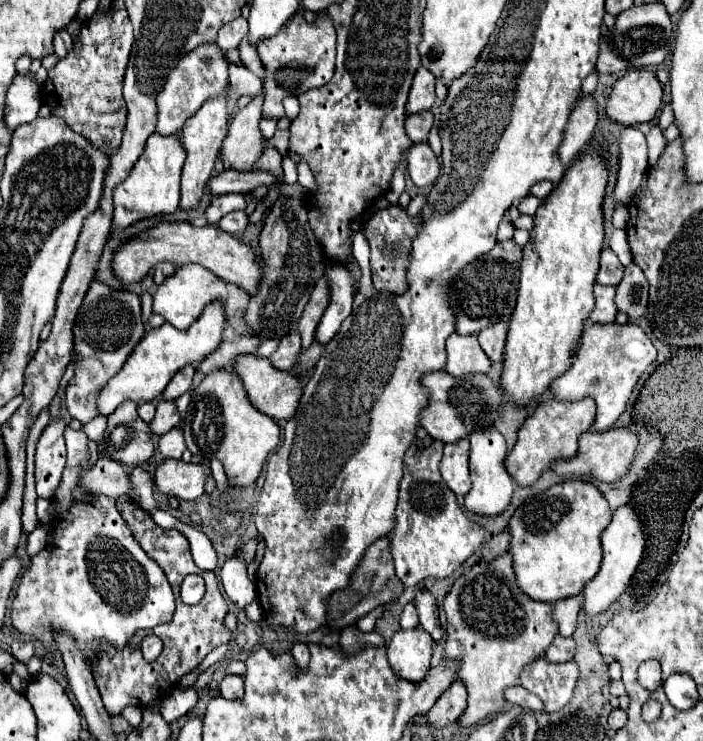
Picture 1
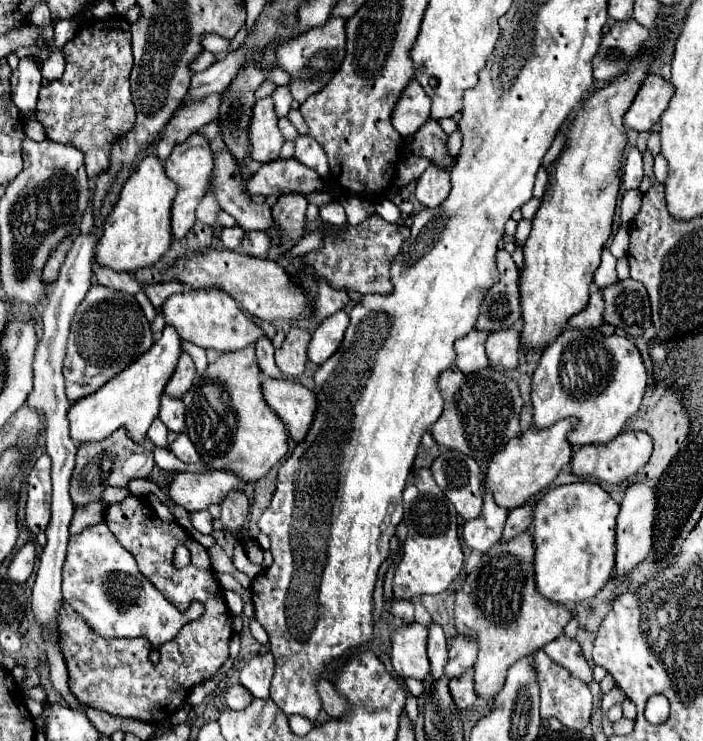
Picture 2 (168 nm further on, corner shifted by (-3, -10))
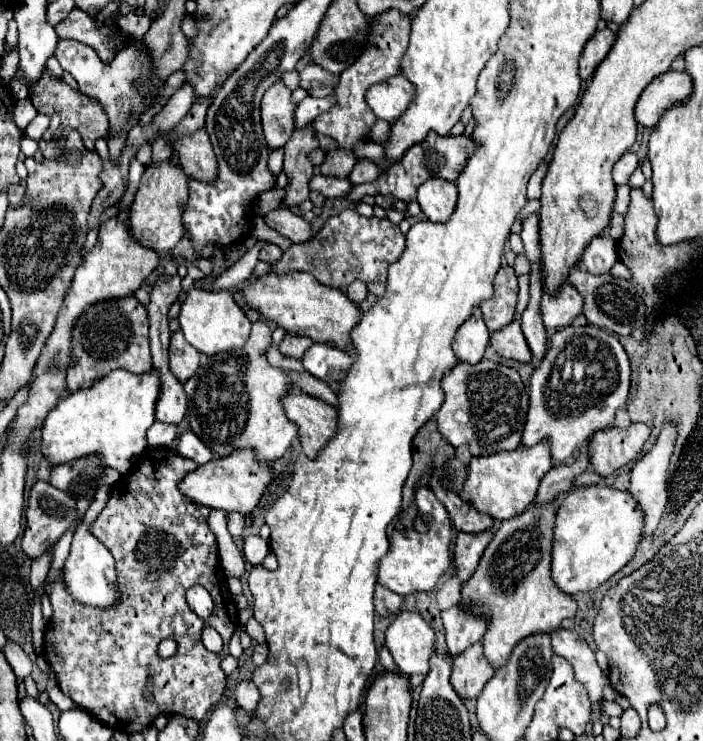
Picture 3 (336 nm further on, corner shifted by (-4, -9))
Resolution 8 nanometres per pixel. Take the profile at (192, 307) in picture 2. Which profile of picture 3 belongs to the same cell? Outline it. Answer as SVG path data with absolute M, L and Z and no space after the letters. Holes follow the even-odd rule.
M192 288L182 302L180 310L180 328L184 332L184 338L200 352L214 356L218 352L228 352L232 348L244 346L244 342L250 336L250 320L244 314L244 310L234 302L232 294L228 290L218 290L218 292L208 292L208 290L198 290Z

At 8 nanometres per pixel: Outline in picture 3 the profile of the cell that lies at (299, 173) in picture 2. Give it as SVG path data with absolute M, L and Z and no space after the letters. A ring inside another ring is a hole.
M316 174L310 180L310 190L316 190L316 192L324 194L326 198L336 198L336 196L346 196L352 190L352 182L348 178L334 178L334 176Z

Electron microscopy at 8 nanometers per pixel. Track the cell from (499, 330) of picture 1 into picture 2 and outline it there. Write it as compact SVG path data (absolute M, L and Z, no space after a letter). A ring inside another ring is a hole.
M503 329L503 331L491 333L485 343L485 349L487 349L487 357L493 363L493 367L515 369L519 365L519 357L521 357L519 331Z

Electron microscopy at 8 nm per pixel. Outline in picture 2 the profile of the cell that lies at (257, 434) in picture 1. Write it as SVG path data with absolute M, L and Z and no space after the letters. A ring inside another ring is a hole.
M253 345L223 353L215 363L211 363L203 377L195 381L195 385L183 395L183 403L187 407L187 435L197 447L201 457L207 457L207 467L217 471L231 471L233 475L241 477L245 483L255 483L269 473L269 469L279 463L287 453L287 431L281 419L267 407L261 395L261 381L263 375L255 363L255 349Z

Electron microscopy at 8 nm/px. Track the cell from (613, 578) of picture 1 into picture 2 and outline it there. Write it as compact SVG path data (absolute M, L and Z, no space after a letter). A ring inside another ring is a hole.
M647 483L631 485L621 501L621 511L617 517L617 547L615 547L615 573L613 577L625 577L631 573L645 557L651 553L653 545L653 519L655 519L655 491Z

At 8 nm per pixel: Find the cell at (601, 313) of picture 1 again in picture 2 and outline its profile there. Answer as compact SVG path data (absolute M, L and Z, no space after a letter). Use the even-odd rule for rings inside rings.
M591 287L591 299L585 311L571 317L571 327L575 329L597 329L605 323L603 319L603 295L595 287Z

